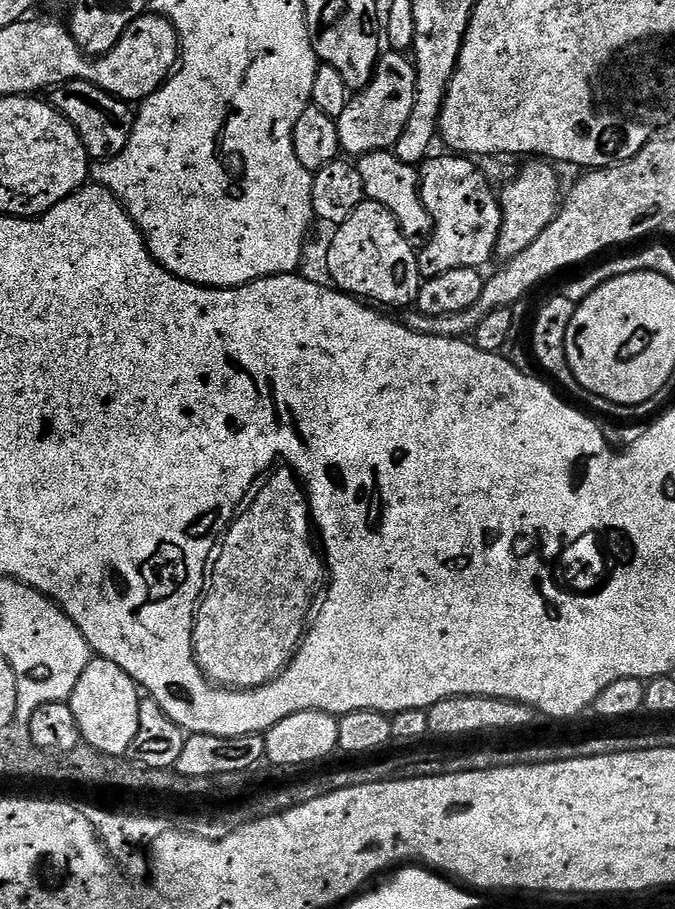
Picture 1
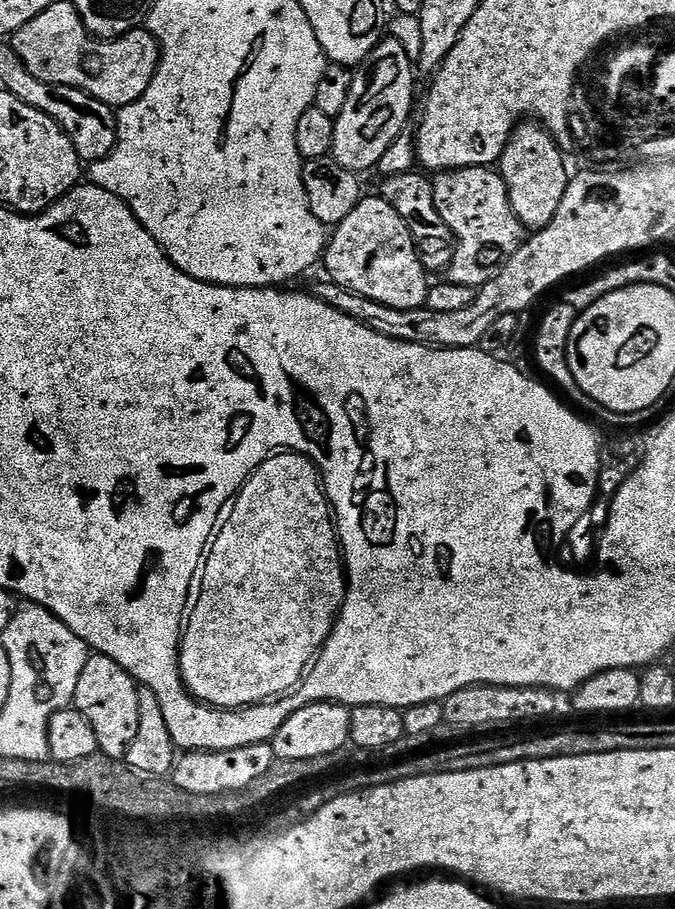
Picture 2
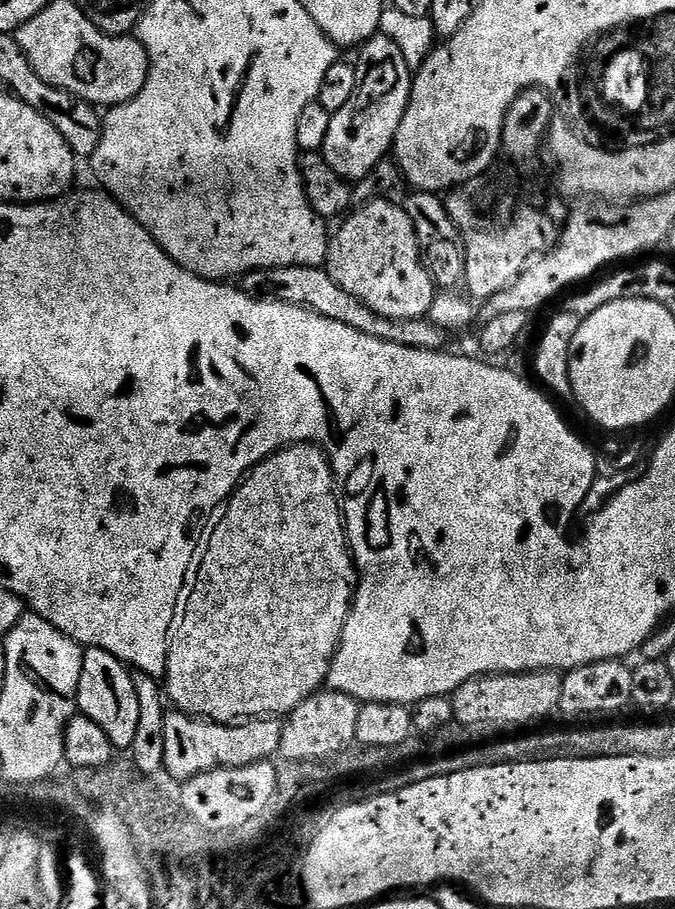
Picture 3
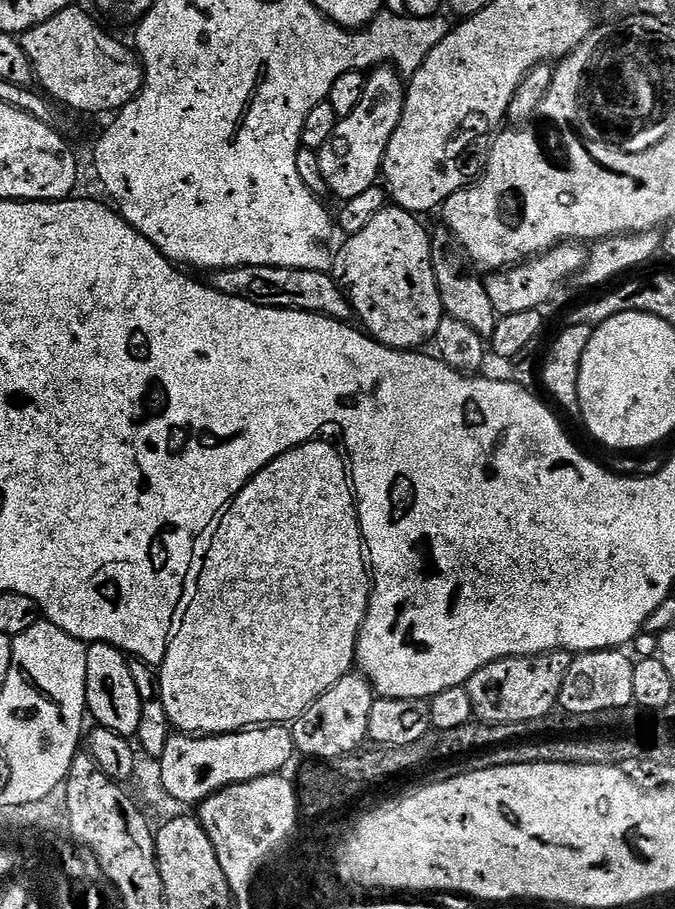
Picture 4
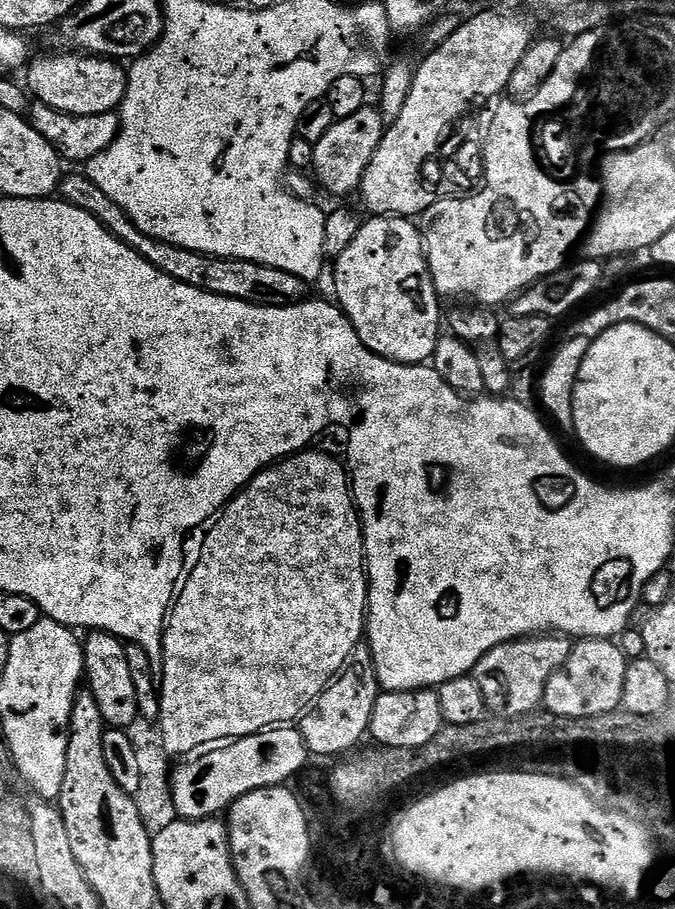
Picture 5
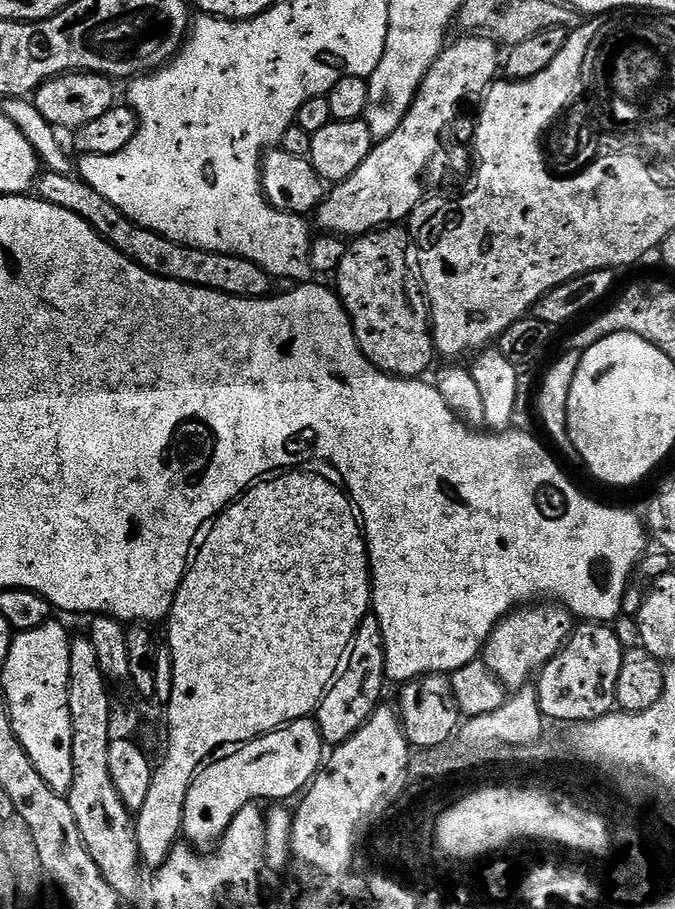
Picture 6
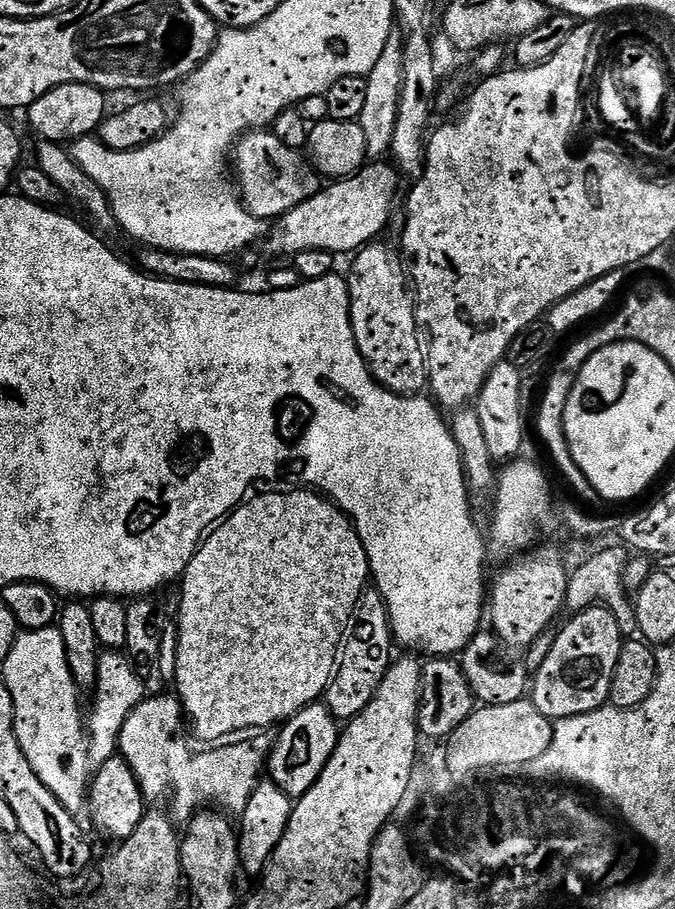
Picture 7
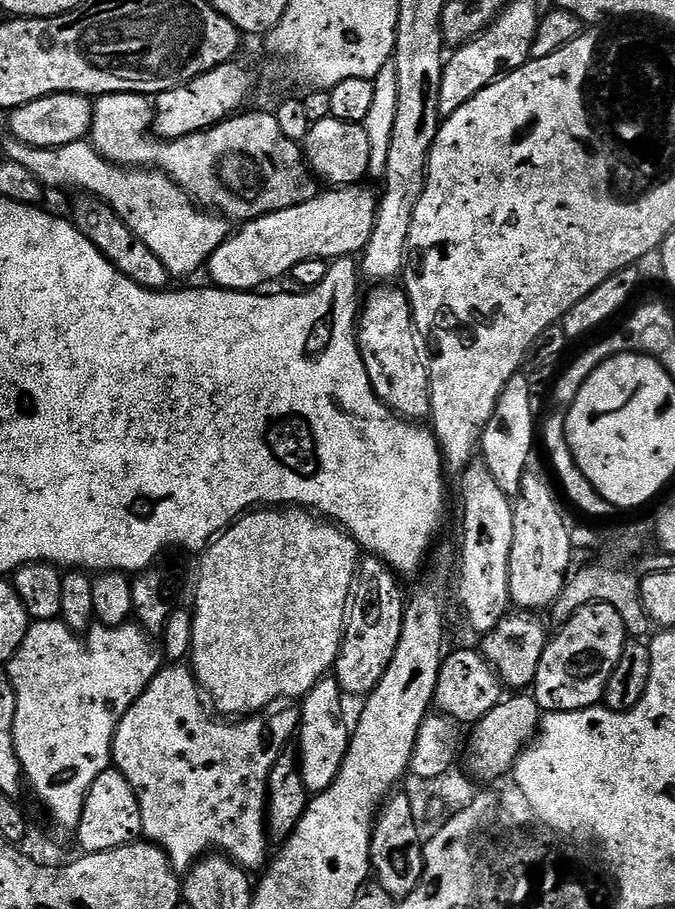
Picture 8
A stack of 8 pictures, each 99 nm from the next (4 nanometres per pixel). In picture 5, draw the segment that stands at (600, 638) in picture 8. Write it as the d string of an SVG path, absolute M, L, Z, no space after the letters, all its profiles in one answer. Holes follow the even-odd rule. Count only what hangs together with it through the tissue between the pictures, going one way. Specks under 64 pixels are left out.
M585 640L573 643L570 658L550 678L543 707L549 712L578 719L606 714L622 705L622 685L626 682L629 657L611 640Z

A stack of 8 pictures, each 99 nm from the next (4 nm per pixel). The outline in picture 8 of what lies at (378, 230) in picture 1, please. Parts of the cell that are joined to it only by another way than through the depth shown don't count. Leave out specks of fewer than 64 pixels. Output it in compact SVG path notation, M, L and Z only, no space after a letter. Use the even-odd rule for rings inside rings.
M400 286L373 288L376 289L369 294L365 304L363 301L358 316L358 355L364 363L364 373L370 378L372 395L409 422L427 421L432 415L428 364L420 357L421 345L412 323L408 293Z

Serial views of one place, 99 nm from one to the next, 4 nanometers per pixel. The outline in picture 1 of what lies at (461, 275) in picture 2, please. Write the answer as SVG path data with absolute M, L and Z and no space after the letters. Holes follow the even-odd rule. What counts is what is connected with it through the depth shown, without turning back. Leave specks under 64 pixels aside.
M459 154L429 155L419 165L420 197L432 219L432 236L419 249L416 261L424 280L438 278L446 270L483 269L494 260L498 234L502 230L502 210L497 189L475 159Z

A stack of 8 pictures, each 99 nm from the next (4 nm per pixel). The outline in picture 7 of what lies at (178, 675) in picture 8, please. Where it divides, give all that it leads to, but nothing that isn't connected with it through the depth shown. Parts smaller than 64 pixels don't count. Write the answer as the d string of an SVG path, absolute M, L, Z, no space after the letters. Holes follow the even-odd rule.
M172 694L151 696L141 700L124 719L118 741L119 755L134 770L140 789L144 791L145 801L162 799L164 788L172 792L170 812L180 822L191 820L197 812L209 806L215 806L228 814L243 814L252 791L260 783L265 771L265 753L260 753L252 744L228 742L223 746L209 747L212 748L209 752L188 756L188 744L184 741L186 717L179 699Z

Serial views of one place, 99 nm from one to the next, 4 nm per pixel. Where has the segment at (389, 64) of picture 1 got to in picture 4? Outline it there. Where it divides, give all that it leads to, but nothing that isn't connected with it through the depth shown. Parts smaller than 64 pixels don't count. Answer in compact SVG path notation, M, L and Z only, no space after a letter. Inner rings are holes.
M377 66L367 73L362 90L362 98L358 98L358 106L350 110L350 114L339 117L336 121L334 134L325 144L318 149L320 154L320 165L322 166L322 178L326 182L328 192L337 196L337 201L347 202L358 198L358 194L372 188L382 172L386 146L402 118L404 109L404 94L406 91L405 81L399 72L391 66Z

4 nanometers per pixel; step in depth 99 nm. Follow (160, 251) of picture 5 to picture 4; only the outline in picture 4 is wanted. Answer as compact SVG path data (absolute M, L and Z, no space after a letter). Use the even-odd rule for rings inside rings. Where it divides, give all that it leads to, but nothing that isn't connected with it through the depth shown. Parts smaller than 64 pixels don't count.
M238 266L221 268L211 273L211 291L221 292L234 300L245 300L261 308L289 308L302 314L325 316L334 322L353 319L352 304L328 272L298 270L282 266Z

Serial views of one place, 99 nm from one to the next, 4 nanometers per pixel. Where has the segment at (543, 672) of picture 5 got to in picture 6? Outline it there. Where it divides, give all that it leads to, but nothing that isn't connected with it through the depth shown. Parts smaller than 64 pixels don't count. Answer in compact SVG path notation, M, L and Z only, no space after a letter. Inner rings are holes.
M536 602L509 612L484 644L484 665L498 678L498 682L509 693L515 693L527 684L544 665L549 664L564 648L574 631L574 617L567 608L556 602Z

